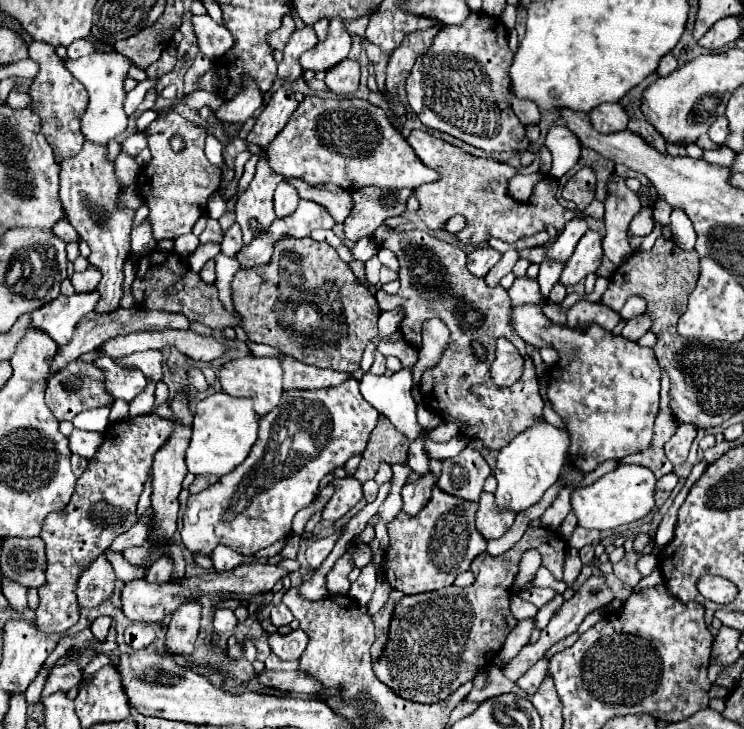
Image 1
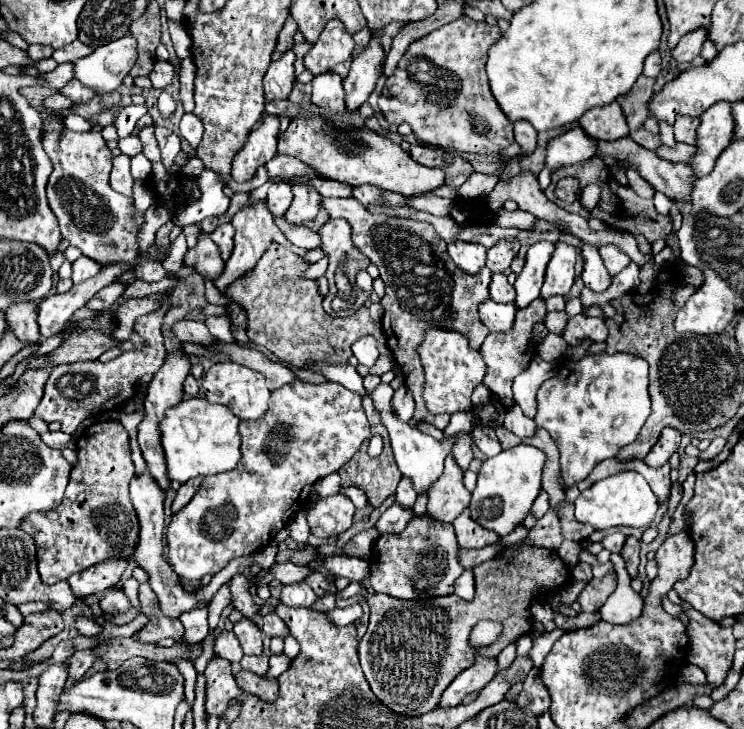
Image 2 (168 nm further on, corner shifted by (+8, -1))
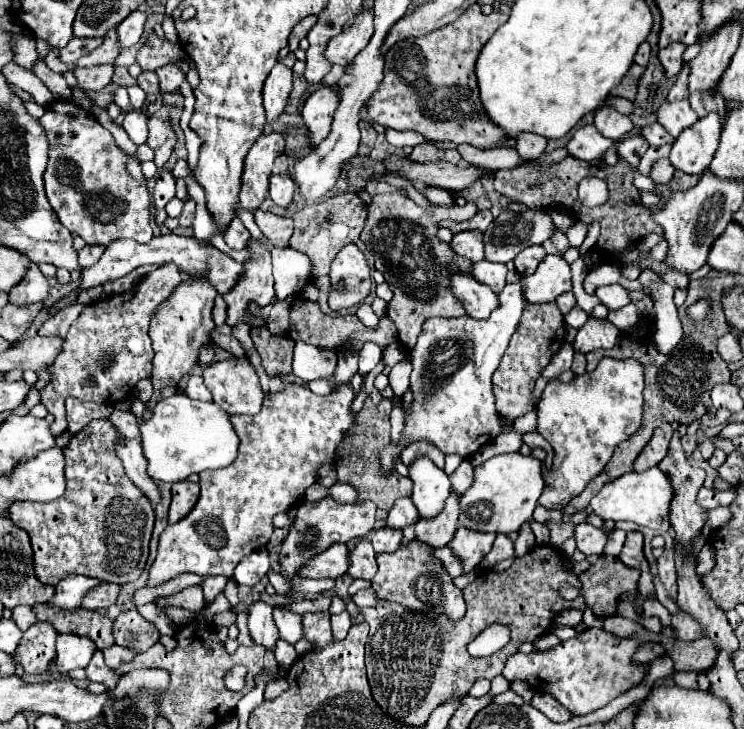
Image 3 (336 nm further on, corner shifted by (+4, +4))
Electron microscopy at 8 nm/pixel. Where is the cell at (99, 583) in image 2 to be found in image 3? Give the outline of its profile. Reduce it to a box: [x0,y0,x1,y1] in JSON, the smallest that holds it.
[46,576,100,610]

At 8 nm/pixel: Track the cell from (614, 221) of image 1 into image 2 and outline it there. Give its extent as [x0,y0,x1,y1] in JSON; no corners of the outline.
[598,245,630,275]

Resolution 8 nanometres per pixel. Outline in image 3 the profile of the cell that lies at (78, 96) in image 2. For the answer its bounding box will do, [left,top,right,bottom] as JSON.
[74,64,114,92]

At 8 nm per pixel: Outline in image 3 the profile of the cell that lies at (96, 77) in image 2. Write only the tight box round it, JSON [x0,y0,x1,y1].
[118,10,146,48]

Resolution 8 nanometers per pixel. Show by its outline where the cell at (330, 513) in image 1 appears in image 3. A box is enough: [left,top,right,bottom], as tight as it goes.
[280,496,376,578]

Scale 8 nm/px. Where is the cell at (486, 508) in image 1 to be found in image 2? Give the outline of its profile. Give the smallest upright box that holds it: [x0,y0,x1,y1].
[452,507,500,547]

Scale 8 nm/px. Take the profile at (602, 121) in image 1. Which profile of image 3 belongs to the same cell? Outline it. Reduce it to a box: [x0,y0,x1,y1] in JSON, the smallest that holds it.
[594,106,634,140]

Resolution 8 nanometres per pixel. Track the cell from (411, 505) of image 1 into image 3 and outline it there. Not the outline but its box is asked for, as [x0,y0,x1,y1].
[368,528,402,554]

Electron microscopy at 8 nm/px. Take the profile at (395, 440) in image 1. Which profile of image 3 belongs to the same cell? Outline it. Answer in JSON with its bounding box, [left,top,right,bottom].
[334,398,412,510]

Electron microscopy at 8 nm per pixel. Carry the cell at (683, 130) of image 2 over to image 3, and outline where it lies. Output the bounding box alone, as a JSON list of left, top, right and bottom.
[656,100,698,138]

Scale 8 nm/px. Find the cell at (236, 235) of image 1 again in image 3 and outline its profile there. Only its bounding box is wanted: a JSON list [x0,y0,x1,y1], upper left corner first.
[224,218,250,250]

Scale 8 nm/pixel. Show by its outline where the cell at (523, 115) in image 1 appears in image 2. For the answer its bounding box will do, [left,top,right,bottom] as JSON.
[514,121,536,155]

